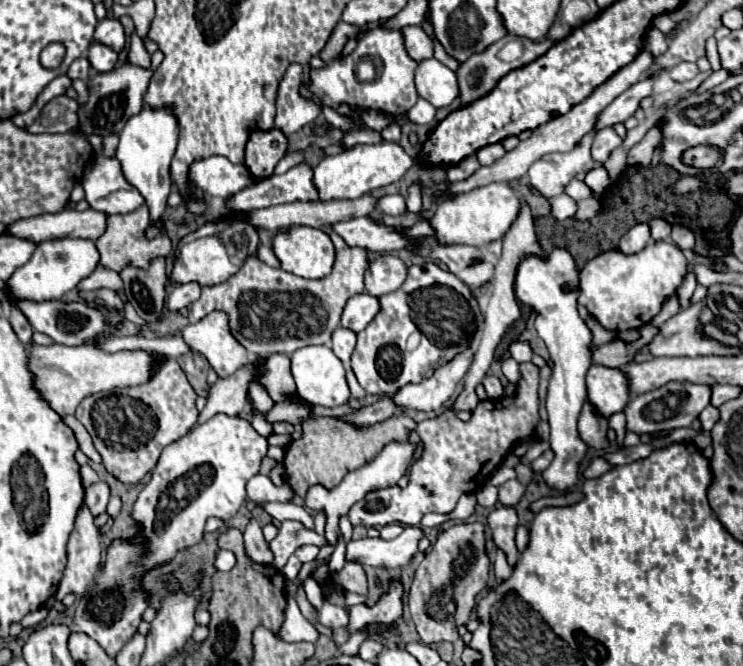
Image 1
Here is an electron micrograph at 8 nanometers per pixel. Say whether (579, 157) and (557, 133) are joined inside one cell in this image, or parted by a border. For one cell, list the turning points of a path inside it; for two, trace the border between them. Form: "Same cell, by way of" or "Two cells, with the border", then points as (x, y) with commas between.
Two cells, with the border (526, 176), (530, 164), (533, 164), (537, 159), (547, 155), (547, 153), (572, 151), (581, 142), (586, 132), (596, 128)

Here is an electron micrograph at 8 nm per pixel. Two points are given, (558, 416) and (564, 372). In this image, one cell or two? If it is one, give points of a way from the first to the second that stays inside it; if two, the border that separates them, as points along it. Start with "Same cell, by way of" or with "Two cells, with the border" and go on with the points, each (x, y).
Same cell, by way of (559, 393)

